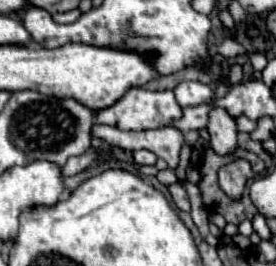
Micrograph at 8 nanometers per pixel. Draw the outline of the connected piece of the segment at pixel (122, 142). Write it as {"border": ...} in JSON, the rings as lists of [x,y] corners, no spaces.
{"border":[[[95,124],[93,136],[103,138],[111,146],[131,150],[131,152],[145,148],[153,152],[157,158],[163,158],[171,170],[177,168],[179,152],[183,148],[183,132],[173,126],[157,128],[157,130],[143,130],[143,132],[123,132],[113,126]]]}

